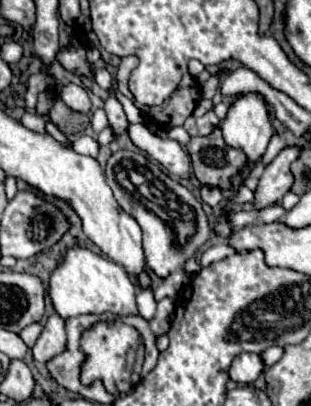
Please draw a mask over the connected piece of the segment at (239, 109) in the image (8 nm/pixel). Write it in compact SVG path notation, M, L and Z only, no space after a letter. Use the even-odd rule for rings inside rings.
M245 94L245 96L239 96L231 106L229 106L229 112L227 112L227 120L221 124L221 130L223 130L223 138L225 142L231 146L231 148L237 148L241 150L245 156L247 156L247 164L243 166L243 170L239 170L233 178L231 178L231 190L237 192L247 176L251 174L253 166L257 162L261 162L265 150L267 150L267 144L273 136L273 126L269 122L269 106L265 104L265 100L257 94Z

